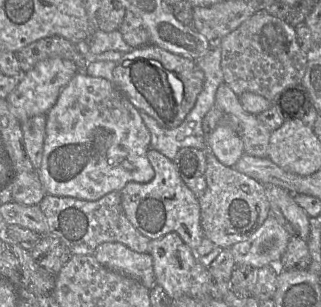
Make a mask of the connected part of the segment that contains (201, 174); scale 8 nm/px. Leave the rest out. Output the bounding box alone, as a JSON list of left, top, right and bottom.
[172,147,207,199]

